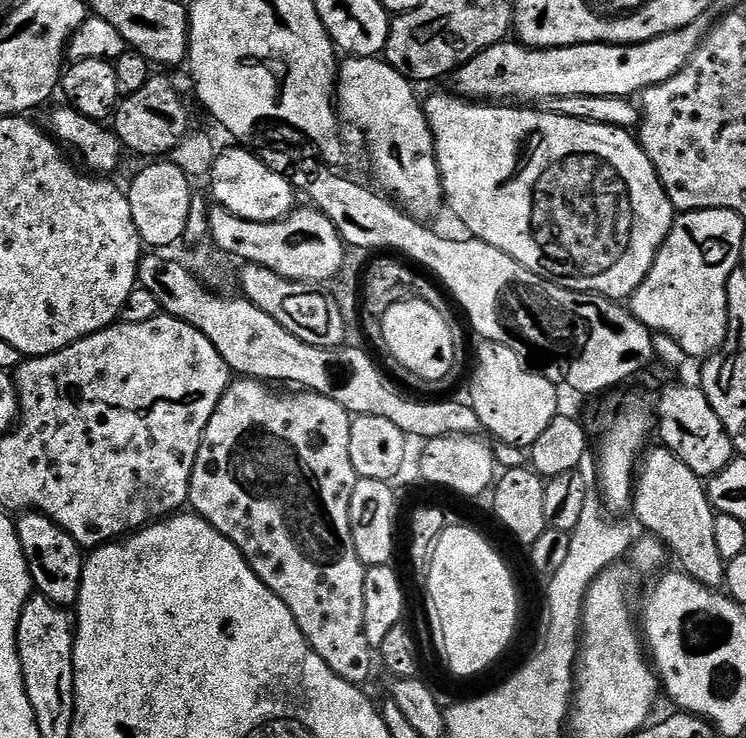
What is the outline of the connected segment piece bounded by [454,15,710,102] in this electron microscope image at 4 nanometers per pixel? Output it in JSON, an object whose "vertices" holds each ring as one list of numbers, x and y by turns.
{"vertices":[[707,15,690,22,687,28,662,34,637,44,575,44,561,48,527,48,503,40,482,50,454,73,457,97,473,102,543,102,550,98,583,96,635,97,650,86,658,86,690,62,698,46,708,35]]}

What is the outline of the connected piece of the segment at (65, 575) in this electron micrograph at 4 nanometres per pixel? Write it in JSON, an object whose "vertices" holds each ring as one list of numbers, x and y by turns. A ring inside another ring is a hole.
{"vertices":[[25,512,16,520,16,537,20,540,22,554,28,563,35,591,46,597,50,602,59,604,62,608,71,609,80,599,82,570,86,559,80,545,74,542,74,538,69,532,62,530,51,518,42,515,40,512]]}

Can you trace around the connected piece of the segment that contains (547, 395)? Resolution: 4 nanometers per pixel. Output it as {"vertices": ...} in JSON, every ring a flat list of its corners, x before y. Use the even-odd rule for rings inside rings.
{"vertices":[[487,342,480,346,476,352,476,369,472,372,470,405,477,412,485,433,493,432,504,444,531,449,558,414,558,388,542,374,533,371,509,347]]}

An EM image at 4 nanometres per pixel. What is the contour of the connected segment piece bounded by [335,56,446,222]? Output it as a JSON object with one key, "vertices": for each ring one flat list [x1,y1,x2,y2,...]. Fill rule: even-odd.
{"vertices":[[354,56,345,59,339,65,338,68,338,83,336,85,336,103,338,105,338,115,345,125,353,124,356,128,361,128,364,131,364,140,368,143,368,156,372,159,372,172,376,175,376,180,380,183,378,186,381,193,387,194,400,208,407,211,407,213,413,217,413,219,421,222,431,221,431,216,436,216,440,212,440,207,445,207,446,201,444,199,444,187,440,181,440,167,436,161,436,143,432,137,432,127,428,125,428,119,424,113,424,106,421,97,416,97,413,81,409,80,408,77,400,73,396,68,391,68,387,60,383,58,377,58,375,56]]}

